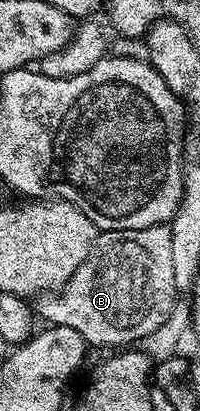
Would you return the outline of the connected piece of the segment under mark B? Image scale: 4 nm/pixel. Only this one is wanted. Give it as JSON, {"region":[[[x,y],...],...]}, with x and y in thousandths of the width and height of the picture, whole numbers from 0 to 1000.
{"region":[[[805,547],[790,552],[735,552],[730,557],[630,557],[625,562],[525,562],[485,569],[480,594],[460,599],[460,613],[430,625],[430,635],[410,645],[390,645],[390,655],[370,664],[370,674],[350,674],[350,684],[325,698],[300,701],[295,708],[245,715],[235,723],[205,725],[200,762],[190,766],[225,776],[225,788],[275,791],[285,796],[345,796],[370,800],[420,822],[425,837],[480,844],[560,844],[540,849],[590,849],[635,839],[685,837],[715,830],[730,818],[770,808],[775,800],[820,788],[880,745],[875,710],[855,696],[855,630],[850,630],[850,596],[860,594],[860,557],[855,550]]]}

